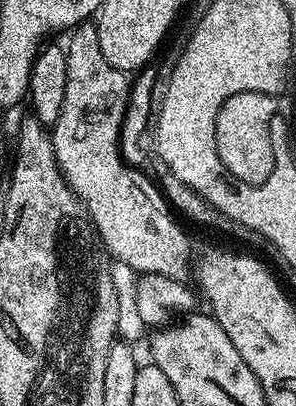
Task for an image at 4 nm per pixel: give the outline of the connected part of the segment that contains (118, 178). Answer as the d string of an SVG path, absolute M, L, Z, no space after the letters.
M86 20L73 27L68 31L67 38L67 93L63 96L63 108L59 108L59 120L55 120L51 127L55 160L63 172L65 182L72 188L78 202L85 207L110 259L118 258L123 265L137 270L138 275L166 274L169 278L184 279L185 273L191 270L188 236L181 231L180 224L176 222L178 219L171 213L161 191L154 188L152 180L121 157L121 128L127 117L130 75L107 64L103 51L99 49L99 32L92 21Z

